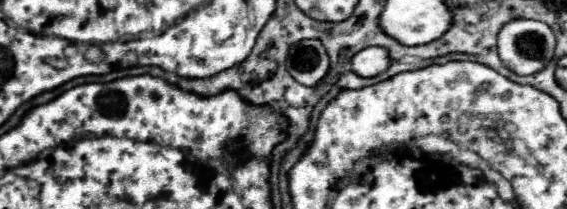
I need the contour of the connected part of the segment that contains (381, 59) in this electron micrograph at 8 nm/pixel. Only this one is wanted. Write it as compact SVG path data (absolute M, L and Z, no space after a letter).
M365 48L361 52L357 52L351 60L351 68L353 72L357 72L359 76L379 76L383 74L387 68L391 66L391 58L387 54L387 50L383 48Z

